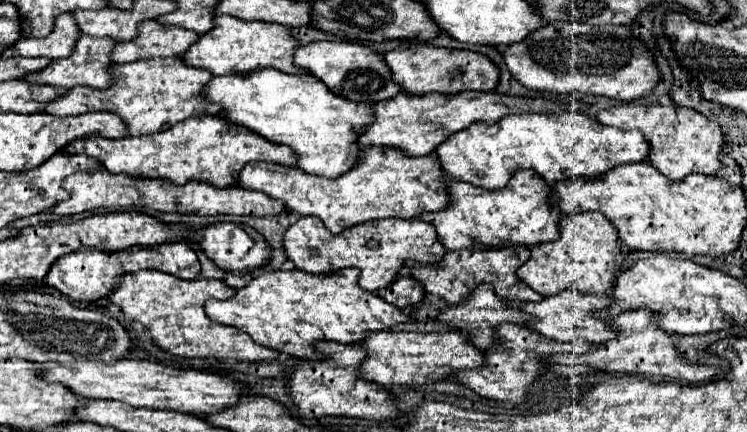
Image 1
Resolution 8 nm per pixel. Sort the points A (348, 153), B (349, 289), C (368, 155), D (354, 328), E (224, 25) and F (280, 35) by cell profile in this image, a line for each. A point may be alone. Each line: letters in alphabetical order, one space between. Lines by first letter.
A
B D
C
E F

